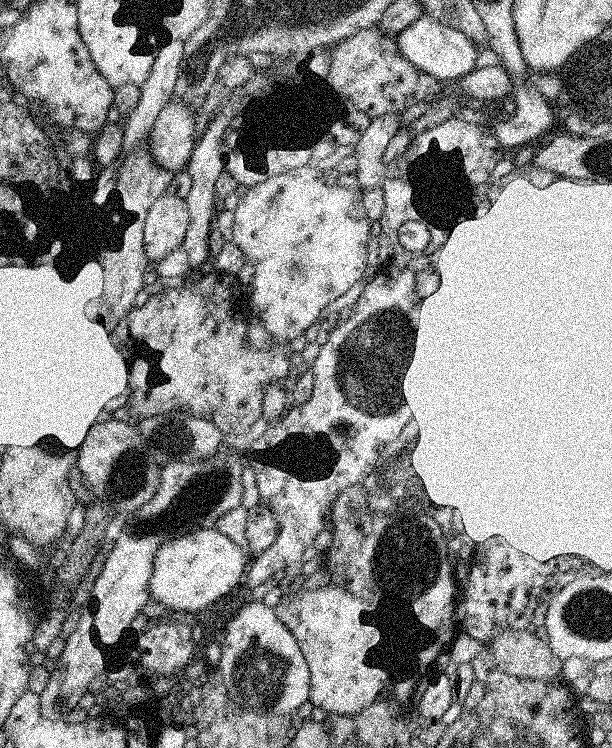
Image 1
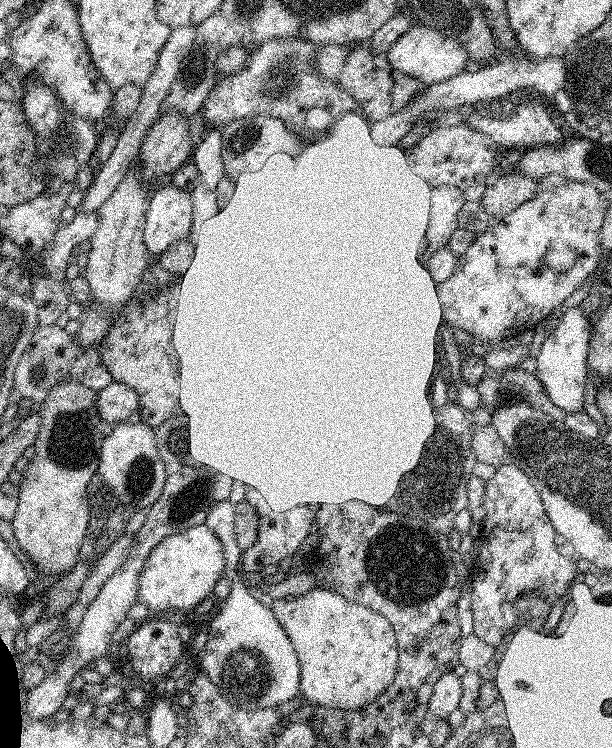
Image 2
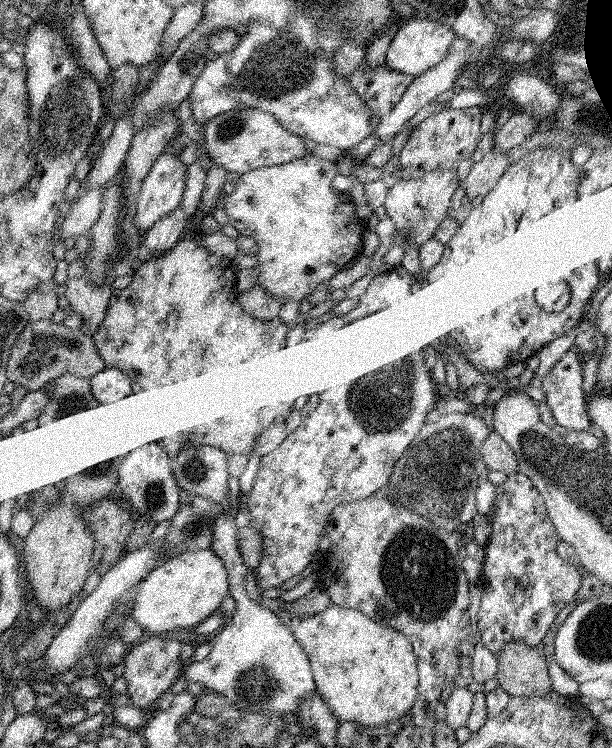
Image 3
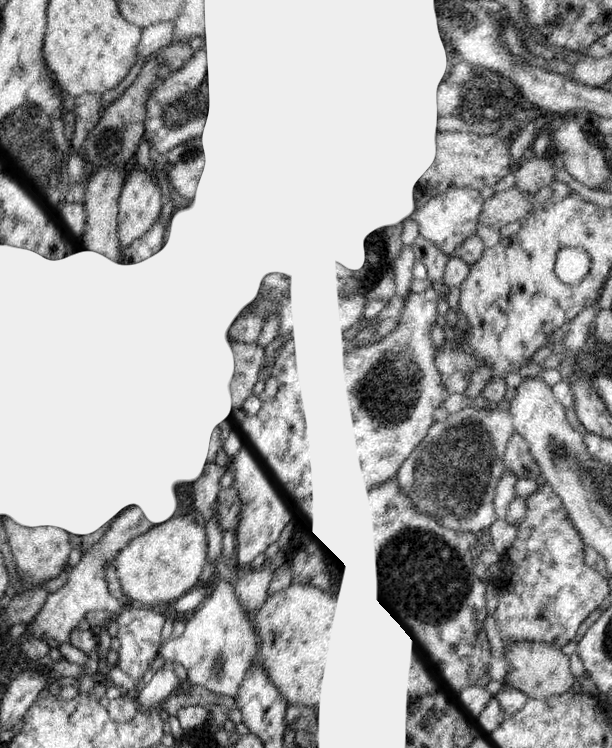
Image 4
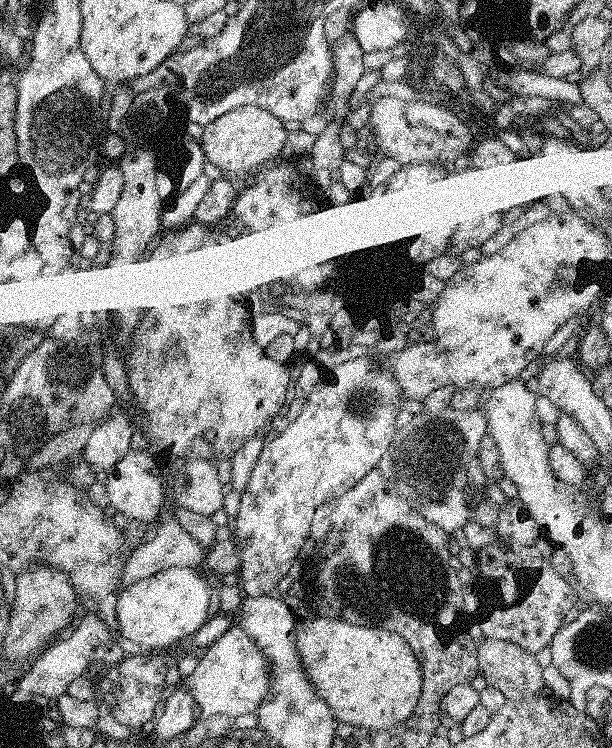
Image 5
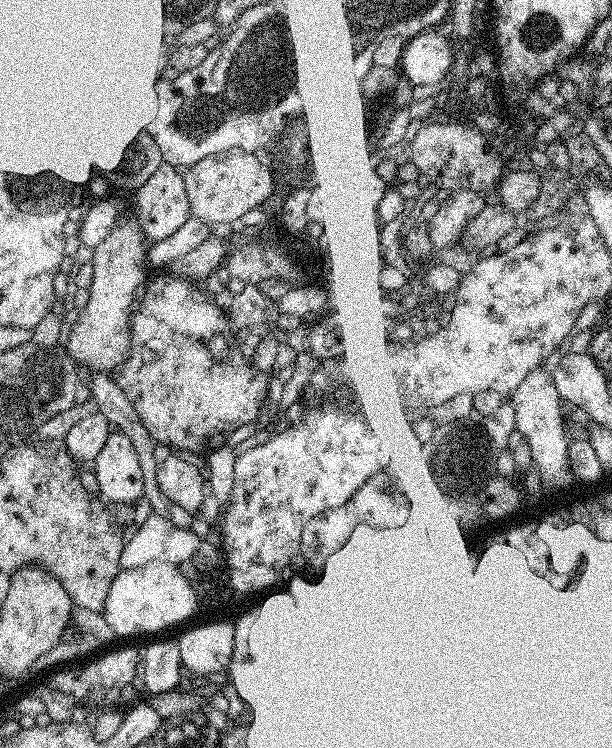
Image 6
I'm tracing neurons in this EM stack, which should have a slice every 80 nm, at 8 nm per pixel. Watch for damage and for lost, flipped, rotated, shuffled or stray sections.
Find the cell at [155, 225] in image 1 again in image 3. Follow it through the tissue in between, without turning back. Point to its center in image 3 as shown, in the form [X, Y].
[161, 193]

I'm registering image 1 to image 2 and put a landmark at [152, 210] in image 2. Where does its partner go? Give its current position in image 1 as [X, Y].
[150, 214]

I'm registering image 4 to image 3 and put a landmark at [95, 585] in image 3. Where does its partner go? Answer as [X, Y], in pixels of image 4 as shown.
[81, 551]

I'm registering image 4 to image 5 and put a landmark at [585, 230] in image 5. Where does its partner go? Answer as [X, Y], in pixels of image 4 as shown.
[594, 221]

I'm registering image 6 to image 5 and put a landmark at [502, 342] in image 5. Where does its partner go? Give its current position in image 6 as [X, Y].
[518, 338]

